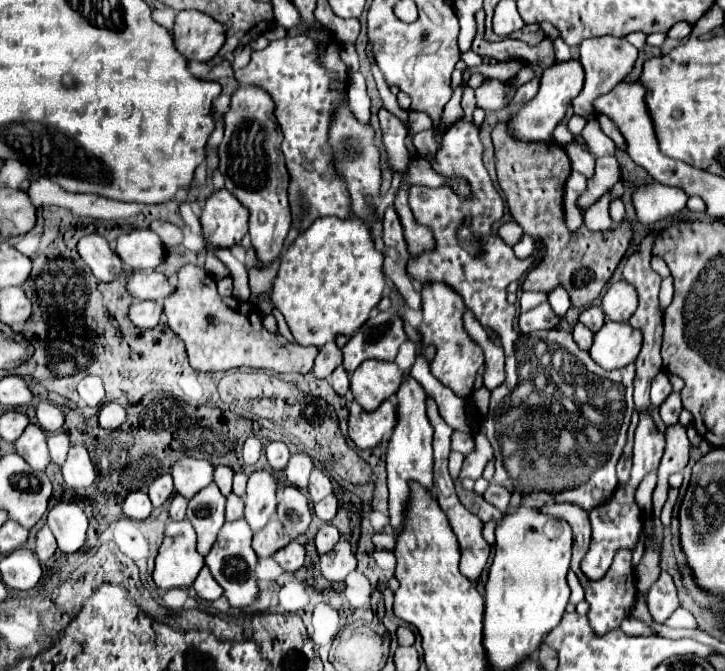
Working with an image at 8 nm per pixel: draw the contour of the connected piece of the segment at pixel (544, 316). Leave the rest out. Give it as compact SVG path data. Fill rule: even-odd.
M543 302L543 304L527 310L527 312L521 312L517 324L519 324L519 330L523 334L531 334L531 332L537 332L537 330L557 328L561 320L563 318L553 312L551 304L549 302Z

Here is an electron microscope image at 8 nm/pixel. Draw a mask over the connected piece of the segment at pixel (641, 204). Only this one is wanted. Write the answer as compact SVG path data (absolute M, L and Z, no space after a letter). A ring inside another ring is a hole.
M651 182L651 184L633 184L631 200L637 220L641 224L655 224L683 210L687 196L679 188Z

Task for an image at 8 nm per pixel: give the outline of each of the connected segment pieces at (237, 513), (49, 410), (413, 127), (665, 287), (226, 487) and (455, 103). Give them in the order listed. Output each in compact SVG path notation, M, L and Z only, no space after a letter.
M229 494L227 496L227 520L233 522L233 520L239 520L243 518L243 500L237 496L237 494Z
M39 402L37 404L37 420L39 420L41 430L57 432L63 426L63 412L51 402Z
M409 112L409 136L413 138L415 134L423 132L423 130L429 130L431 128L431 122L429 118L425 118L425 114L421 112Z
M669 276L669 278L665 278L663 284L661 284L661 294L659 294L659 304L661 304L661 308L665 310L665 308L671 304L671 300L673 300L673 278Z
M215 466L215 484L225 496L231 492L231 478L233 478L233 470L229 466Z
M457 86L453 91L453 96L451 100L446 104L442 119L441 119L441 128L444 128L447 124L455 122L457 119L461 118L464 115L463 109L459 103L461 102L463 96L463 86Z

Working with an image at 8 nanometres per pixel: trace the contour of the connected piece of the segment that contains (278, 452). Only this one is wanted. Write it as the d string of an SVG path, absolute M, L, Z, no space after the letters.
M271 442L265 448L265 454L267 454L267 460L269 460L271 468L275 468L275 470L283 470L289 462L289 450L283 442Z

